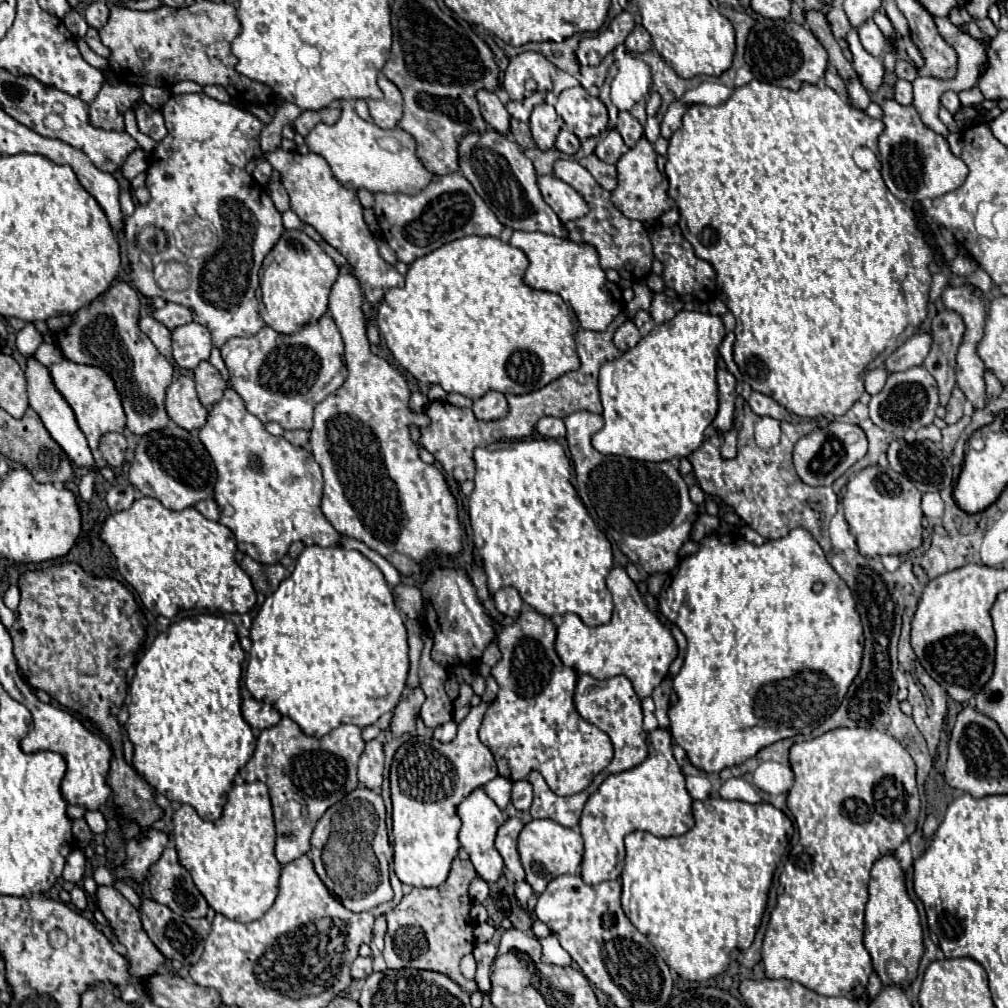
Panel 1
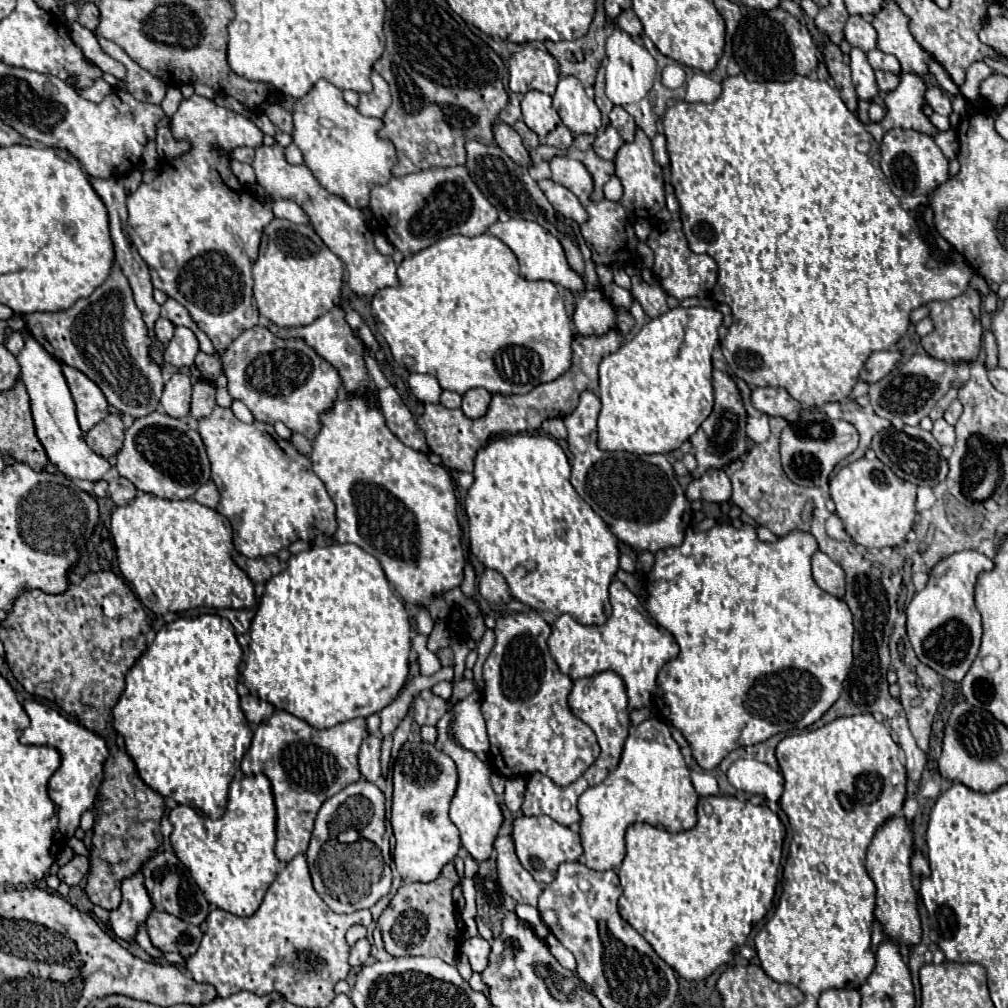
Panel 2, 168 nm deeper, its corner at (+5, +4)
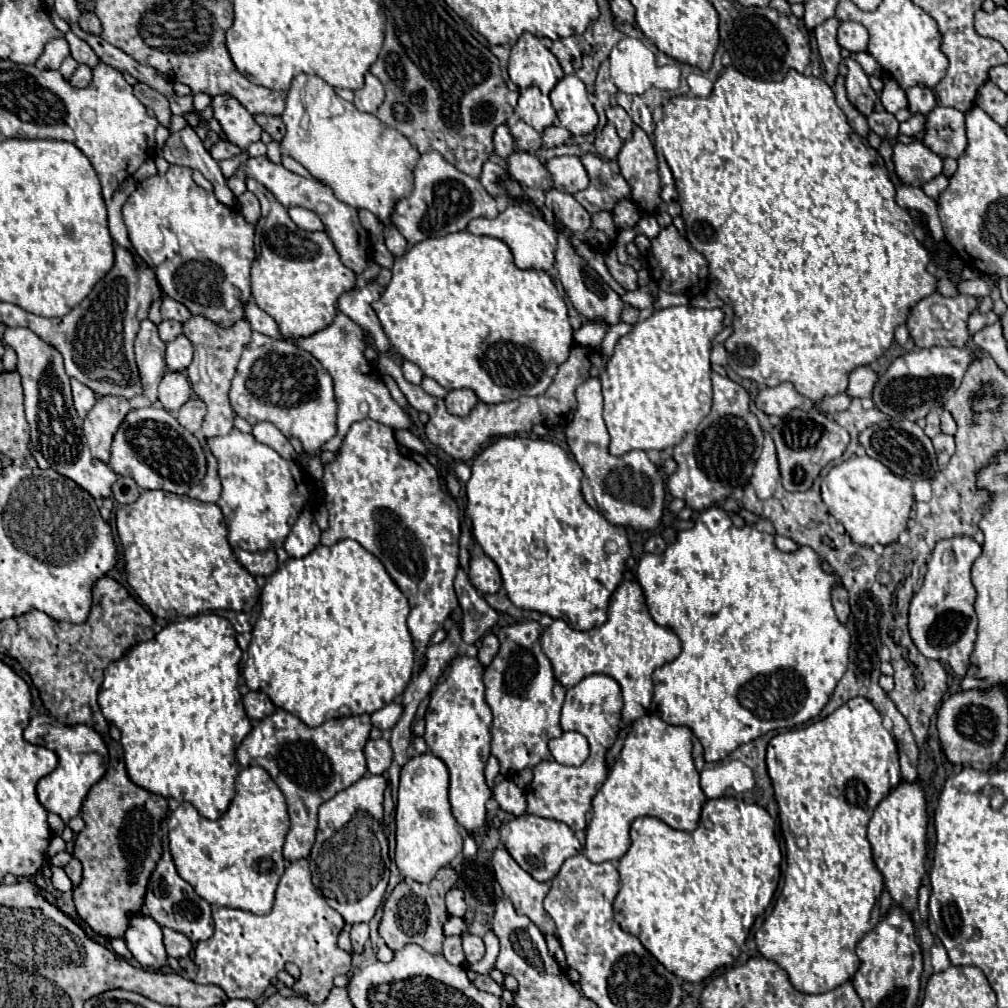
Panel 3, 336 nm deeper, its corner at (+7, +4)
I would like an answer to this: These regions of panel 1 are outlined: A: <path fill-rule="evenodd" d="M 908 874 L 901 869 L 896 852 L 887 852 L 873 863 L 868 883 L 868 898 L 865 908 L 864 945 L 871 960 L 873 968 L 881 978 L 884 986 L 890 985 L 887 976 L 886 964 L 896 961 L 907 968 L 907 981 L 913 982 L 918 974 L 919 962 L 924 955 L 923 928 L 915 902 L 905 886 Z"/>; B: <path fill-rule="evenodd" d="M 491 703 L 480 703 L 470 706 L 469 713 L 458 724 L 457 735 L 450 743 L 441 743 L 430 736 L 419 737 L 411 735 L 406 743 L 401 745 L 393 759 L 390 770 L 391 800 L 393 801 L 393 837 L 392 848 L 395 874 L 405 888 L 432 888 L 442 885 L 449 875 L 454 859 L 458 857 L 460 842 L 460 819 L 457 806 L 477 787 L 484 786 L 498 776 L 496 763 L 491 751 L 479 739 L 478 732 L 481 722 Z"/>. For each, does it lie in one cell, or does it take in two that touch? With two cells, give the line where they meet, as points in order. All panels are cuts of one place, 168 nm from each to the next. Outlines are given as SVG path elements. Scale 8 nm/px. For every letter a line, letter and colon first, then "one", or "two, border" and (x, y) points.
A: one
B: one

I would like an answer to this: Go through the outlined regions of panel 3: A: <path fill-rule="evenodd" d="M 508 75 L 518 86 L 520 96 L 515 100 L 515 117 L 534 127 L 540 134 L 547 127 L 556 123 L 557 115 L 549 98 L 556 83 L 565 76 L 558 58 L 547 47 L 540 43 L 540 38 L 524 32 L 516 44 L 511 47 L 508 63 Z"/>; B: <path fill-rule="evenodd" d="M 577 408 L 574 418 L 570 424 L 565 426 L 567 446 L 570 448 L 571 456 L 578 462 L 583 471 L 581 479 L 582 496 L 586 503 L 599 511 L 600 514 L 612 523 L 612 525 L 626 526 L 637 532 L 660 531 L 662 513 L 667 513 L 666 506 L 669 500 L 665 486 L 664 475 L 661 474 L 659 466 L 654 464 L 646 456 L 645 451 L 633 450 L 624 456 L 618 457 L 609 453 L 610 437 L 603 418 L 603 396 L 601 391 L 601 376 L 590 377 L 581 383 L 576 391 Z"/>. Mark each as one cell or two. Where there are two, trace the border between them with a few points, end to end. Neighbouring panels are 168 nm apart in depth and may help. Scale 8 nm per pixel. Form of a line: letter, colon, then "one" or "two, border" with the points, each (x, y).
A: two, border (520, 91), (523, 88), (534, 85), (548, 96)
B: one

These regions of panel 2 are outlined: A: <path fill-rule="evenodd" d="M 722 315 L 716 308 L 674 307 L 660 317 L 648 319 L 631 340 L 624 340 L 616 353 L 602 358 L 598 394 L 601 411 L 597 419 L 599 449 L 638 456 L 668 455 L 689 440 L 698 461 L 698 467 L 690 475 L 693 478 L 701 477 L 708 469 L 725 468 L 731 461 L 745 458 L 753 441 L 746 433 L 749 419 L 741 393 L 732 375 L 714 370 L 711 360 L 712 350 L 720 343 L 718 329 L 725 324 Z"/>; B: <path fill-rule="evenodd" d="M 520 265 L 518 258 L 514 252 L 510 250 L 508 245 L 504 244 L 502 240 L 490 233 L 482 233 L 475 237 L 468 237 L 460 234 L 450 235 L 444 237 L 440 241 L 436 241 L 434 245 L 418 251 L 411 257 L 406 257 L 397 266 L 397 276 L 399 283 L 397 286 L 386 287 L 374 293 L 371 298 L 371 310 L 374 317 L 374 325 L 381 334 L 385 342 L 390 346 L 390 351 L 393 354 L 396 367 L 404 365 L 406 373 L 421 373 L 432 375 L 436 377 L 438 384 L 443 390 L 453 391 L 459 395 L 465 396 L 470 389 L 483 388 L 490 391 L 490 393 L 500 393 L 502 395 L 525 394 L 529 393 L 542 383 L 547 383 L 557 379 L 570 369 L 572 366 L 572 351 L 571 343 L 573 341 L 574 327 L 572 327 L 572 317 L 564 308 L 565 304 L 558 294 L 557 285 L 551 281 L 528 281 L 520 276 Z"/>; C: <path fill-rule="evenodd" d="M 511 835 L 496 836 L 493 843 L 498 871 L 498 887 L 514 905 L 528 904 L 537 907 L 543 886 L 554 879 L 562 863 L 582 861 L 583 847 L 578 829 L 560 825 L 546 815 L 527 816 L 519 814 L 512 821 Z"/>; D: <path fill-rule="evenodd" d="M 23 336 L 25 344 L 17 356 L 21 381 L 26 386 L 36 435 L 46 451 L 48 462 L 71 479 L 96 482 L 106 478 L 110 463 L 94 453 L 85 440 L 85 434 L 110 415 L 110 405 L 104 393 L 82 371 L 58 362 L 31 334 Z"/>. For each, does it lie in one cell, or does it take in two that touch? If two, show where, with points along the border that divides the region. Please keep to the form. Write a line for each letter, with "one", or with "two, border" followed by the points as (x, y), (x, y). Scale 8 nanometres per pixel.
A: two, border (714, 370), (711, 375), (713, 408), (689, 437), (689, 440)
B: one
C: two, border (511, 835), (514, 850), (521, 866), (542, 886)
D: two, border (61, 364), (61, 373), (72, 397), (77, 423), (85, 433)

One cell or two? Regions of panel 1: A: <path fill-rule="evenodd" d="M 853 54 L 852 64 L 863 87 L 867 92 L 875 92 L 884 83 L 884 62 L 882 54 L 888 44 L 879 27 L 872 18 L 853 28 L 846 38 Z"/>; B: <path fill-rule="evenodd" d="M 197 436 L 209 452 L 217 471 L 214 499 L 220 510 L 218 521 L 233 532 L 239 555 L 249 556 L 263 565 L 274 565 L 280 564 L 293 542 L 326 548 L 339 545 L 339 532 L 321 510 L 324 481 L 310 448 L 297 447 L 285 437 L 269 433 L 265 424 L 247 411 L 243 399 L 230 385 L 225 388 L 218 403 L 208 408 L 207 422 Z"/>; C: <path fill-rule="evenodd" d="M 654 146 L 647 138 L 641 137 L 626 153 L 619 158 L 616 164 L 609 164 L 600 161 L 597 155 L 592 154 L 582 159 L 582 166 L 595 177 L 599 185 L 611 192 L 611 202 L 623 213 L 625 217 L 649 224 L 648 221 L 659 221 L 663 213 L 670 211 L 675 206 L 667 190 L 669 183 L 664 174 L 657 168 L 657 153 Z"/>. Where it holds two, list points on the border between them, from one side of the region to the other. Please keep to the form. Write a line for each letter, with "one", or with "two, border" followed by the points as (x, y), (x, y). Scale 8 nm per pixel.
A: two, border (856, 28), (855, 31), (860, 44), (870, 54), (880, 57)
B: one
C: two, border (616, 164), (616, 185), (611, 192)

